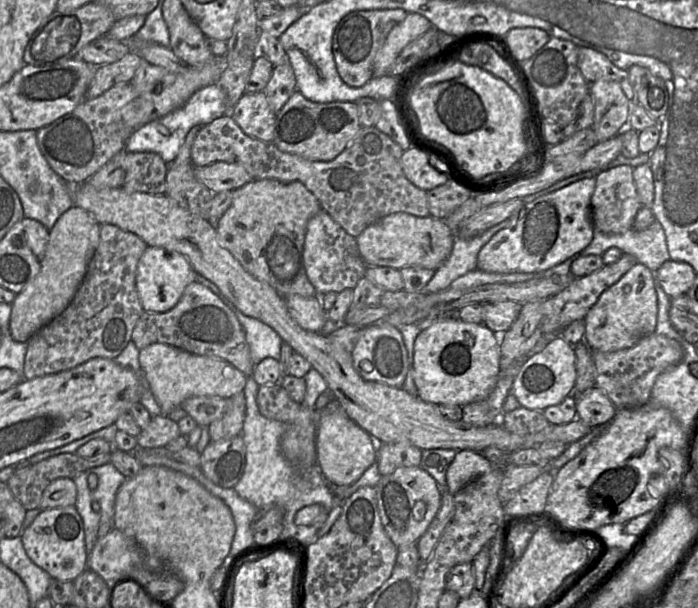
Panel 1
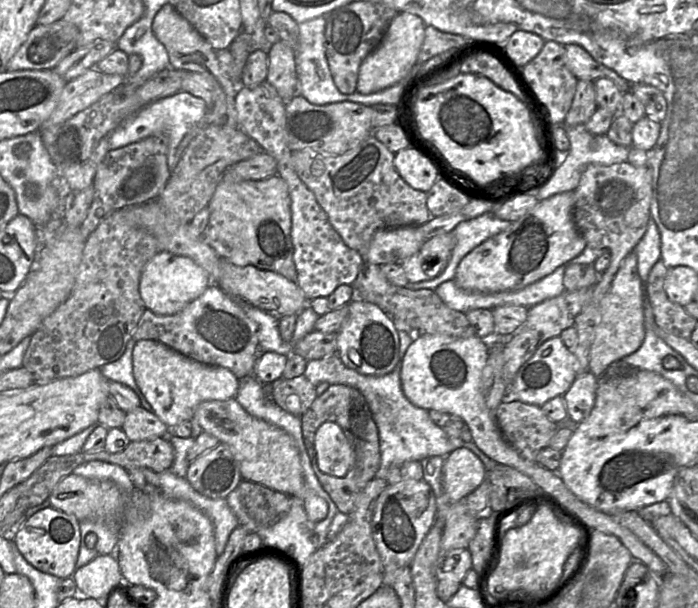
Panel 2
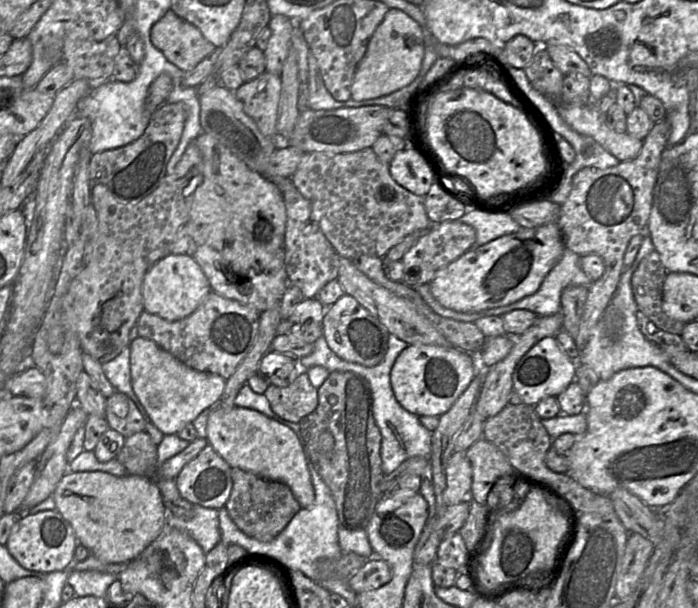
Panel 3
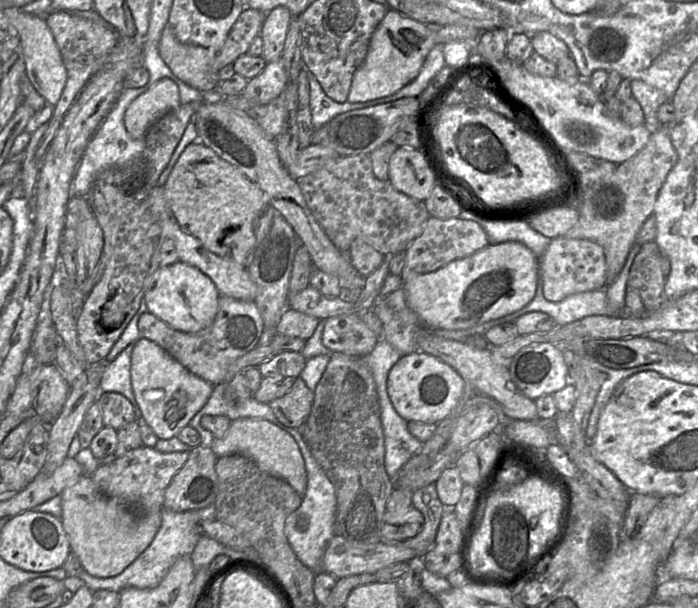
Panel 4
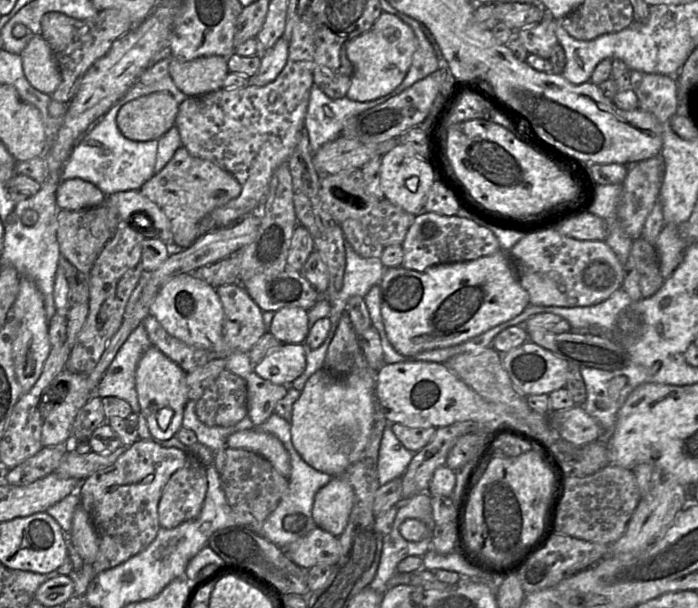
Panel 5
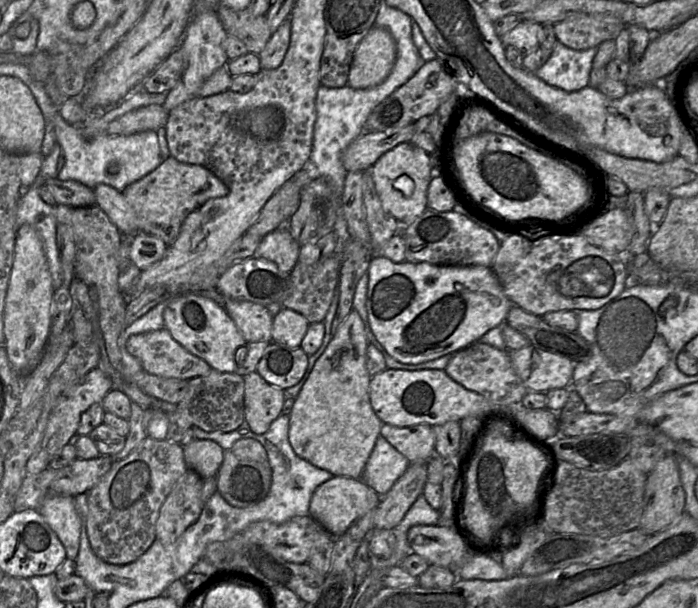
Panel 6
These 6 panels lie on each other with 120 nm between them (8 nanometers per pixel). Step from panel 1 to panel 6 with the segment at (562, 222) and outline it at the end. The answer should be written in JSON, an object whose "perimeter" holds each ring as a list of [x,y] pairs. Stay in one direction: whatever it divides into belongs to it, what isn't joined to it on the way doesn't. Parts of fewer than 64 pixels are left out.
{"perimeter":[[[375,255],[368,269],[368,277],[366,306],[370,329],[389,355],[403,364],[420,364],[465,349],[505,322],[514,305],[505,295],[491,266],[450,266],[407,261],[394,263]]]}

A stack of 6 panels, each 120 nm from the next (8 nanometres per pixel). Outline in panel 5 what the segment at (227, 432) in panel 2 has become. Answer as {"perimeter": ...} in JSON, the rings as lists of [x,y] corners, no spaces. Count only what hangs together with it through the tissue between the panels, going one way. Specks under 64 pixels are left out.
{"perimeter":[[[252,426],[229,435],[226,446],[255,452],[268,460],[283,477],[288,478],[290,475],[288,452],[273,434],[260,431]]]}

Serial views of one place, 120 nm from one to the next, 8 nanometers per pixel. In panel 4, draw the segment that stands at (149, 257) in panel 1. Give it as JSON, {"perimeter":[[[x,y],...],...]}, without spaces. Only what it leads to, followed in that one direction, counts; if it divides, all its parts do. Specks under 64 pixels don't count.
{"perimeter":[[[178,261],[160,266],[149,278],[144,299],[147,312],[164,321],[170,327],[187,333],[208,327],[218,311],[220,293],[214,282],[198,268]]]}

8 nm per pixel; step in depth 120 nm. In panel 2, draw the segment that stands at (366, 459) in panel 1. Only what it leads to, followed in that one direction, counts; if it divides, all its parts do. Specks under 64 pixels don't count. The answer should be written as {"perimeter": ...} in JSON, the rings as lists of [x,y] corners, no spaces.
{"perimeter":[[[324,422],[315,434],[317,463],[326,474],[342,477],[354,461],[354,451],[341,427],[335,422]]]}

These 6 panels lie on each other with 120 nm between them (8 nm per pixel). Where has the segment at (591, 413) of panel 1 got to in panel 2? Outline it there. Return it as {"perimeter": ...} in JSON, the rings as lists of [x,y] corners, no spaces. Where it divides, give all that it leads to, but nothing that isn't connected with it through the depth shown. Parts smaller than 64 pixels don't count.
{"perimeter":[[[590,372],[580,373],[569,390],[562,396],[568,417],[579,424],[590,414],[596,397],[599,378]]]}

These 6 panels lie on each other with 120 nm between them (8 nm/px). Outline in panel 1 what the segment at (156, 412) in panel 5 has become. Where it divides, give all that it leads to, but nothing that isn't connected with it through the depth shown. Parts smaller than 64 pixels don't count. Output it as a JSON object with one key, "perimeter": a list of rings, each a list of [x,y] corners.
{"perimeter":[[[153,343],[139,350],[139,365],[142,380],[152,393],[161,409],[161,415],[167,416],[173,409],[193,396],[218,396],[229,398],[243,391],[247,376],[231,363],[214,356],[198,355],[165,343]]]}

